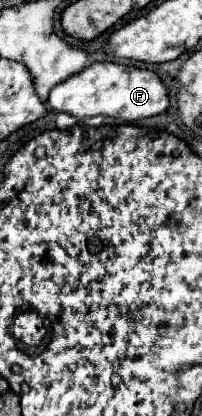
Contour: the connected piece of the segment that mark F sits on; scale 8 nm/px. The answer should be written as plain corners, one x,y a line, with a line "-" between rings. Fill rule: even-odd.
93,63
81,73
55,85
49,95
49,105
55,111
73,115
75,119
107,115
123,121
137,121
163,113
169,105
169,93
159,75
149,69
121,63

